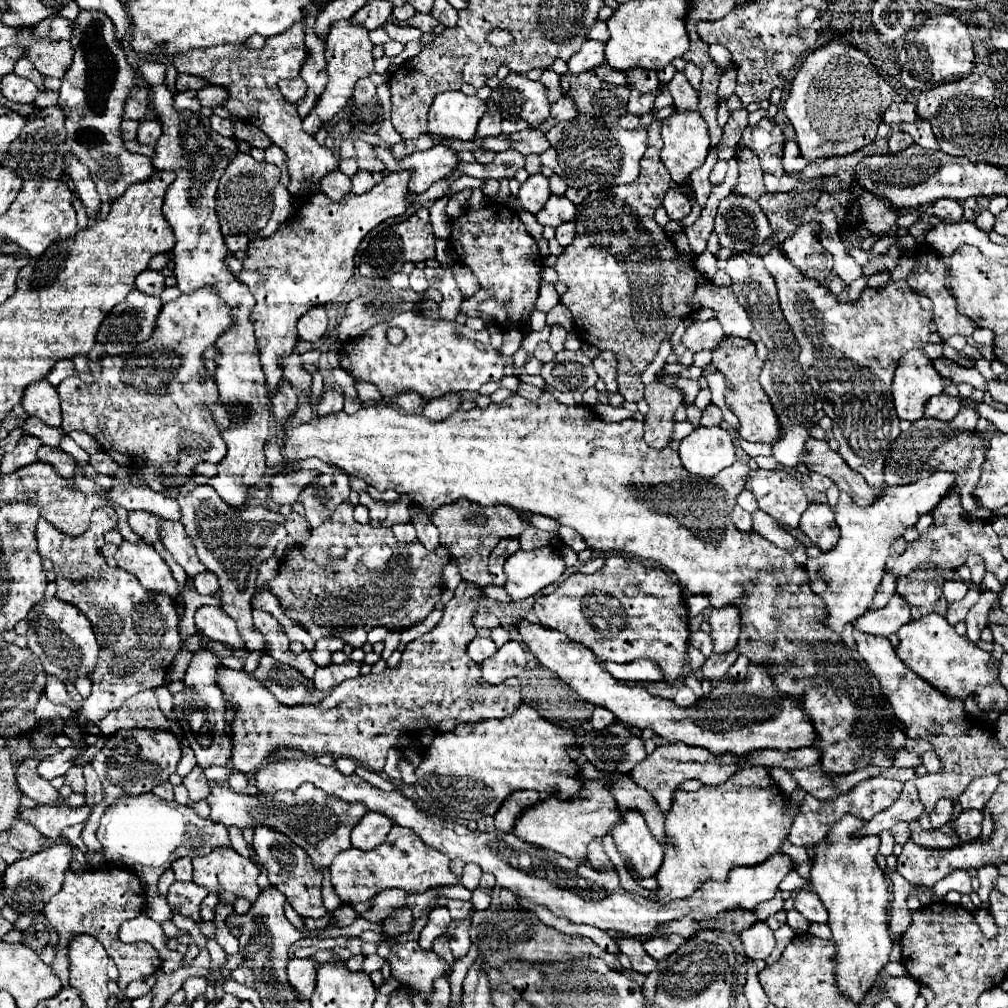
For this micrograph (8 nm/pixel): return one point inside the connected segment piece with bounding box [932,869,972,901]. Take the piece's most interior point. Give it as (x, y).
(959, 881)

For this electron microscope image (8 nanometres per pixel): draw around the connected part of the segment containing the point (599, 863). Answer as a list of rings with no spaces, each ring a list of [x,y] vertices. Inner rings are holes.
[[[594,839],[594,841],[590,843],[590,847],[588,847],[588,861],[590,861],[594,867],[602,869],[602,871],[608,871],[608,867],[614,869],[612,863],[610,863],[610,859],[608,859],[608,855],[606,855],[604,849],[602,849],[602,839]]]

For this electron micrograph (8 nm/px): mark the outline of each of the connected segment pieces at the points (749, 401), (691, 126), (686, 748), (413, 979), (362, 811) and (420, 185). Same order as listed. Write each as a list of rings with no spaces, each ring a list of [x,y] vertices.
[[[724,337],[712,353],[712,365],[726,377],[726,405],[740,419],[740,437],[752,443],[774,445],[782,437],[782,427],[778,425],[778,415],[758,381],[764,361],[756,357],[754,343],[740,337]]]
[[[674,109],[670,117],[666,117],[662,121],[662,139],[664,139],[664,147],[662,147],[662,163],[666,165],[666,169],[672,175],[672,181],[682,183],[684,179],[690,177],[690,173],[698,167],[702,167],[708,149],[710,149],[710,137],[708,137],[708,125],[706,121],[698,115],[698,111],[680,111]]]
[[[670,743],[670,745],[656,747],[642,763],[638,763],[638,767],[634,767],[634,771],[630,771],[630,779],[634,779],[634,783],[638,783],[646,791],[650,791],[664,813],[670,813],[668,801],[672,799],[674,789],[682,781],[700,779],[702,783],[708,783],[708,785],[722,785],[726,779],[730,779],[730,775],[734,775],[734,771],[740,769],[738,761],[744,757],[748,757],[748,755],[732,755],[732,753],[712,755],[708,749],[702,749],[702,747]]]
[[[416,941],[392,945],[386,961],[392,977],[404,985],[410,985],[424,1001],[432,995],[434,979],[448,973],[446,961],[442,961],[434,951],[422,951]]]
[[[304,783],[296,791],[278,791],[274,795],[270,793],[238,793],[228,787],[216,785],[212,787],[210,799],[206,799],[212,815],[210,819],[214,823],[222,823],[224,827],[236,827],[240,831],[254,829],[258,823],[266,823],[266,827],[274,827],[274,831],[284,833],[290,837],[298,847],[302,847],[316,869],[330,867],[332,859],[350,847],[350,831],[354,825],[360,823],[362,815],[366,815],[366,807],[362,803],[342,803],[342,799],[334,799],[320,791],[318,787]]]
[[[440,143],[440,145],[434,145],[432,149],[418,151],[406,157],[402,163],[396,161],[388,149],[376,147],[376,155],[388,171],[414,169],[414,175],[410,177],[410,183],[408,183],[412,193],[428,191],[432,183],[436,183],[438,179],[448,179],[460,165],[458,153],[448,143]]]

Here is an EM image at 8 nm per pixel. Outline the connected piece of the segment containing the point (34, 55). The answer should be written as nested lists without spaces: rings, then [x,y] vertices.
[[[26,27],[18,33],[18,43],[28,47],[26,57],[34,63],[34,67],[42,75],[62,79],[66,69],[70,69],[74,57],[74,47],[70,41],[56,41],[56,43],[50,43],[48,39],[34,41],[34,31]]]

